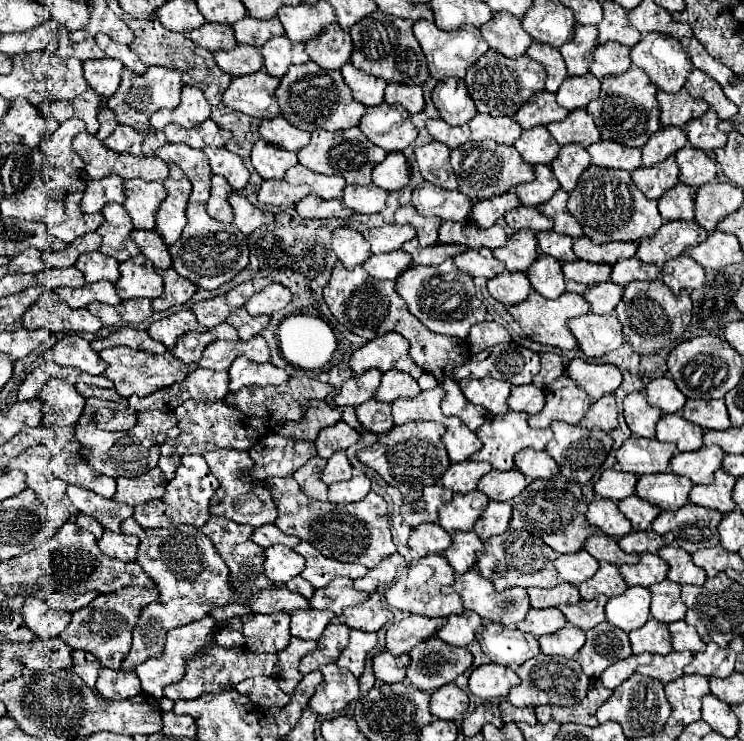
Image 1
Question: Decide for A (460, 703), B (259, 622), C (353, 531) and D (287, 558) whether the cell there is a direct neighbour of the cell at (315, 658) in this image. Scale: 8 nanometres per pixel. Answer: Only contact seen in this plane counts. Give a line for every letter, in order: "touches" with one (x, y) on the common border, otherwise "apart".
A: apart
B: apart
C: apart
D: apart

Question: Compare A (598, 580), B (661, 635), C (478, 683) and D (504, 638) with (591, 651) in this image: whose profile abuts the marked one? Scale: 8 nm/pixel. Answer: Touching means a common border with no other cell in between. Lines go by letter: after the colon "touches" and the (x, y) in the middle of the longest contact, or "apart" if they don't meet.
A: apart
B: touches (629, 642)
C: apart
D: apart

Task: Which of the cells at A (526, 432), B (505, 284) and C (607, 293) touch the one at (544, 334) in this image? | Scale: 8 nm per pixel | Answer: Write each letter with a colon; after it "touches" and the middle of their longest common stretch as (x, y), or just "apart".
A: apart
B: touches (520, 301)
C: touches (587, 301)

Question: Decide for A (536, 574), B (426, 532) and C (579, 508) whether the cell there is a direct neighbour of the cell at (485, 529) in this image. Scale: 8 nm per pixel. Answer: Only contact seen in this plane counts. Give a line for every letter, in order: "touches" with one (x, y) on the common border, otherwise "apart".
A: touches (495, 535)
B: apart
C: touches (511, 514)

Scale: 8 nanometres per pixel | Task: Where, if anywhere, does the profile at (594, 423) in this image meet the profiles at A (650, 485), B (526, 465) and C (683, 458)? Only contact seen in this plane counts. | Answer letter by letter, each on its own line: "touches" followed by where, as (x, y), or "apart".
A: apart
B: apart
C: apart

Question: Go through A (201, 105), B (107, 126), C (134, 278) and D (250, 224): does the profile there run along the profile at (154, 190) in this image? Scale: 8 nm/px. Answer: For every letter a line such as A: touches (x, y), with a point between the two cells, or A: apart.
A: apart
B: apart
C: apart
D: apart

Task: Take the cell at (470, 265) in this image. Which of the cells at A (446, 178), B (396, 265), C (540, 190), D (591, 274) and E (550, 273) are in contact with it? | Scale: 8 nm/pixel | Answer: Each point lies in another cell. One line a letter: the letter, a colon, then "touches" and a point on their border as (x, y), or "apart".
A: apart
B: apart
C: apart
D: apart
E: apart

